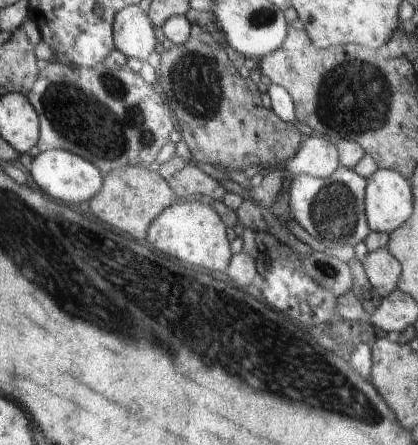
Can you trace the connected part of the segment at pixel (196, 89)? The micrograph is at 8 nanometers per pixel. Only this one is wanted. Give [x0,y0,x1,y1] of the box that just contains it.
[157,24,301,174]

